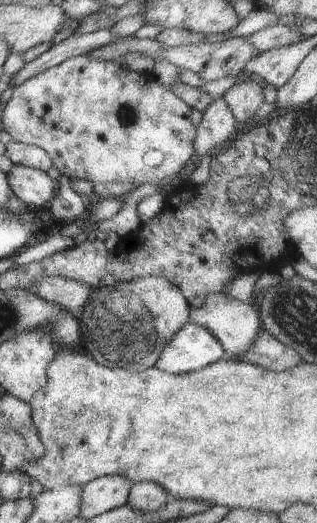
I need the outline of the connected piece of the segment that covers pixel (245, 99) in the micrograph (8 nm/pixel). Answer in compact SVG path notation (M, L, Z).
M246 77L242 82L230 87L222 97L228 103L238 122L246 122L256 117L256 110L264 102L264 90L259 82Z

